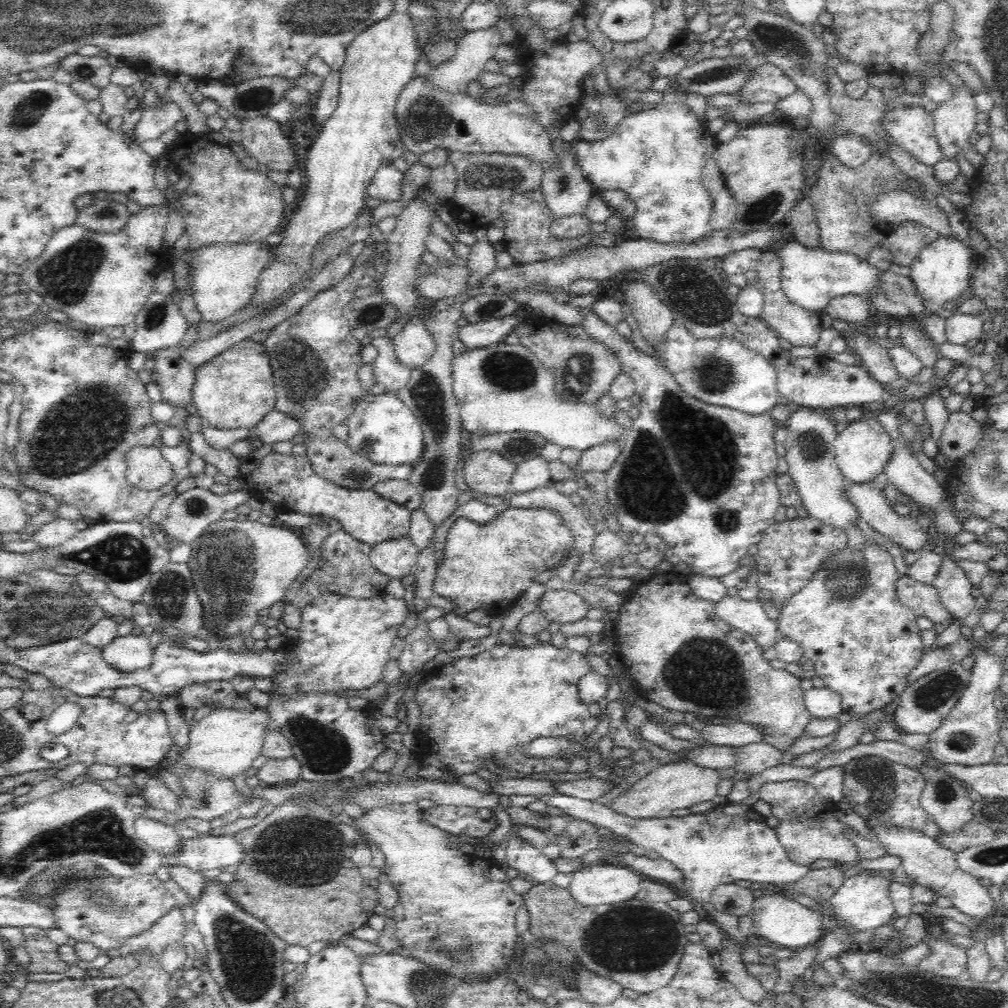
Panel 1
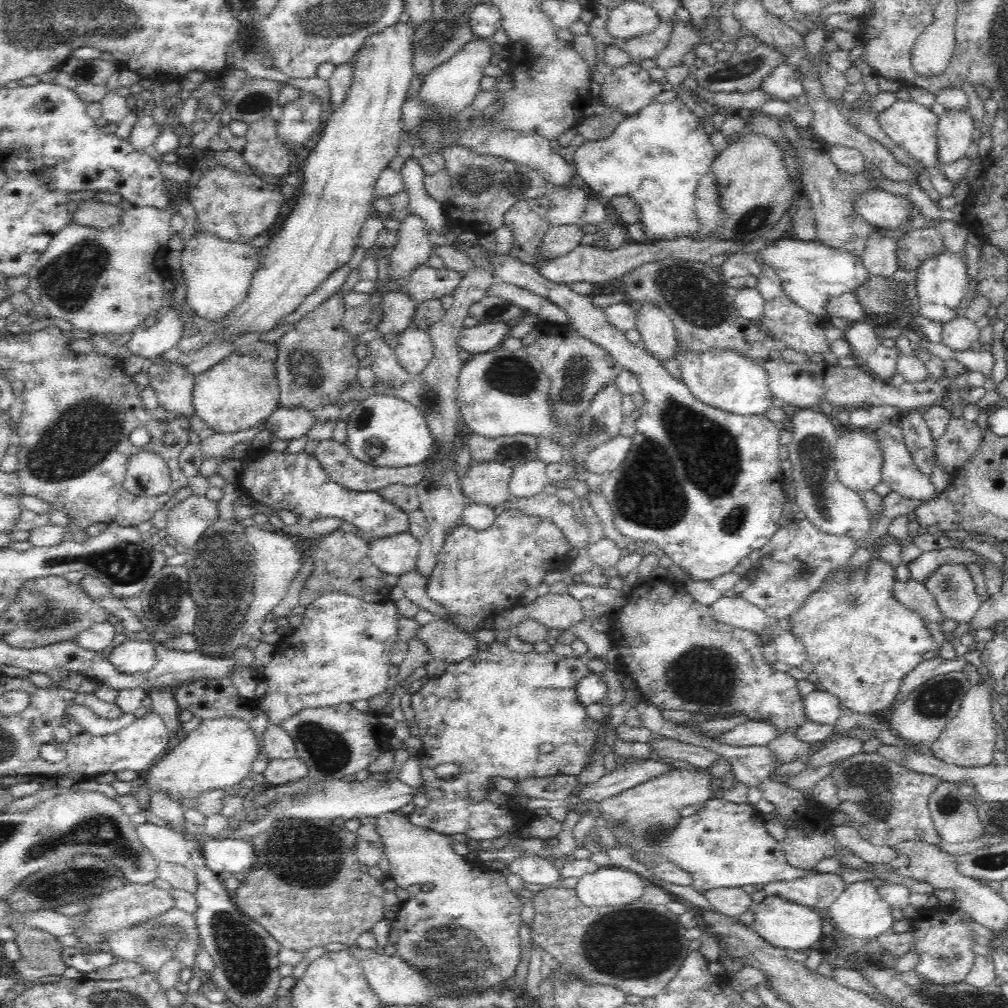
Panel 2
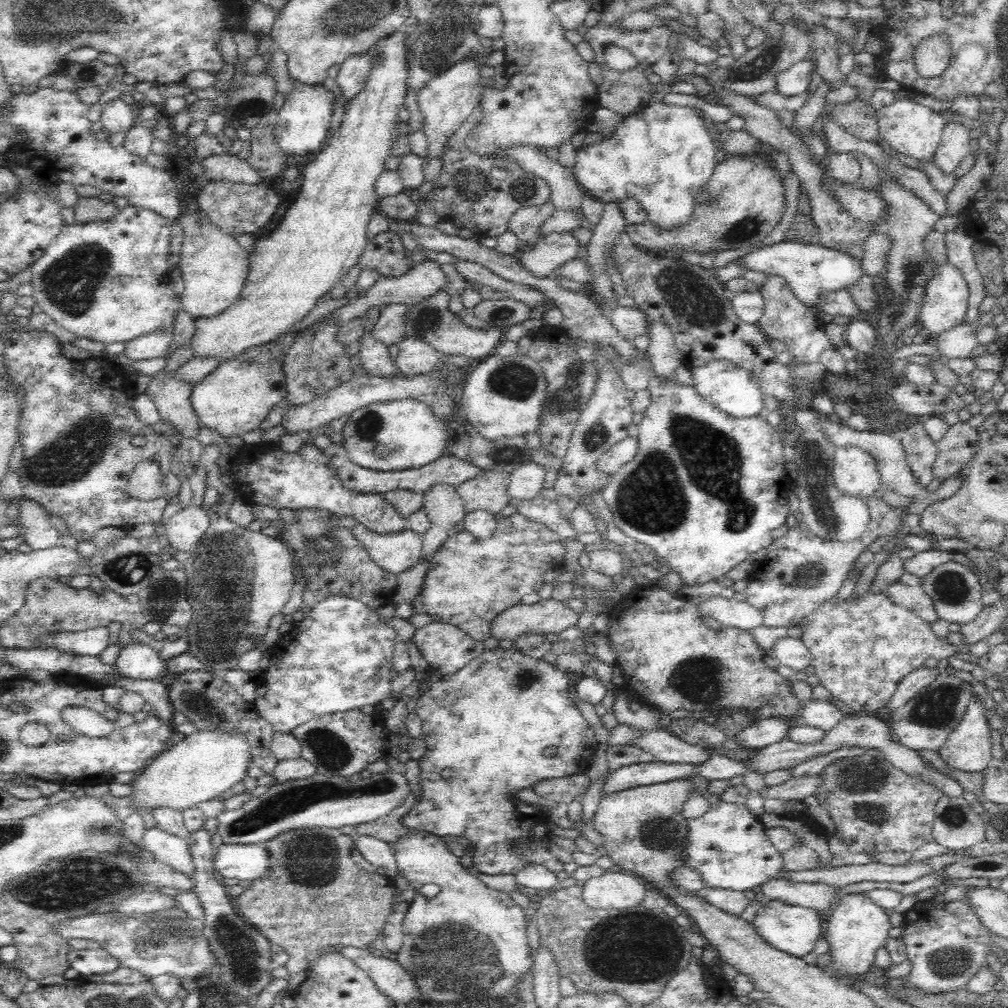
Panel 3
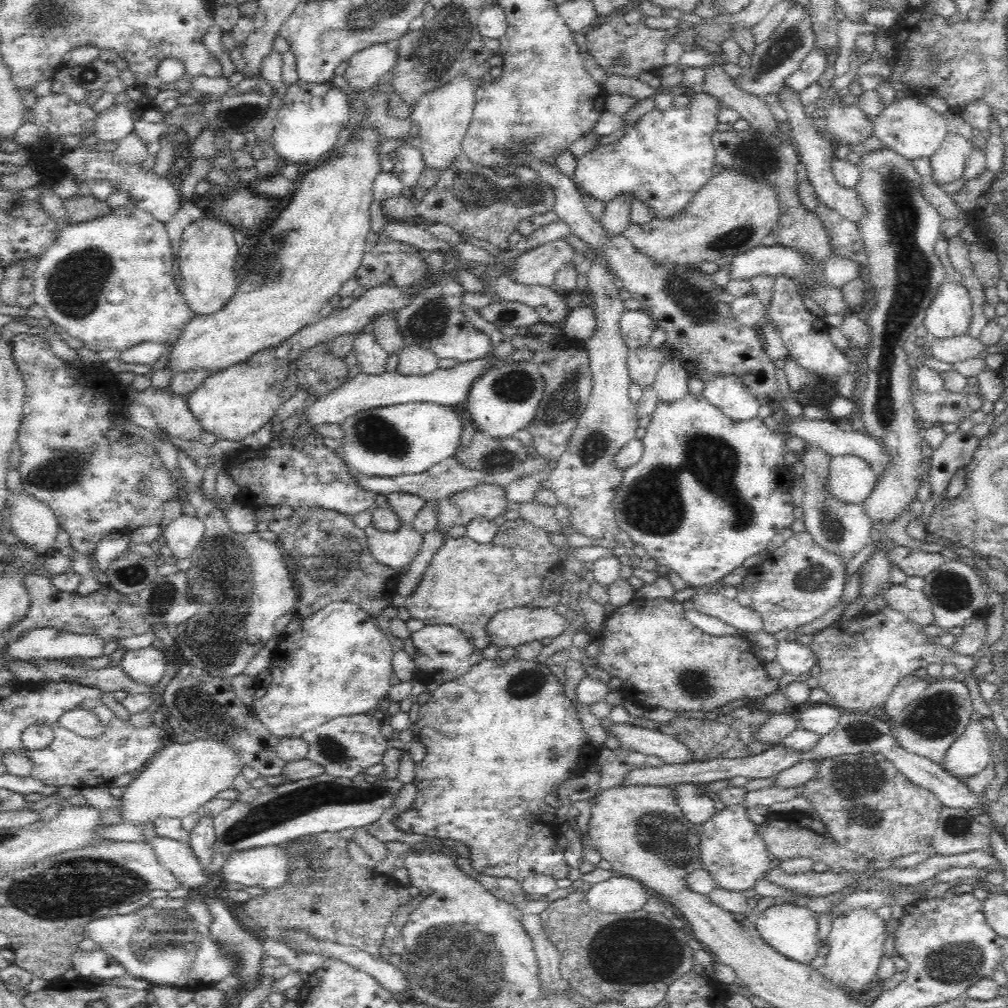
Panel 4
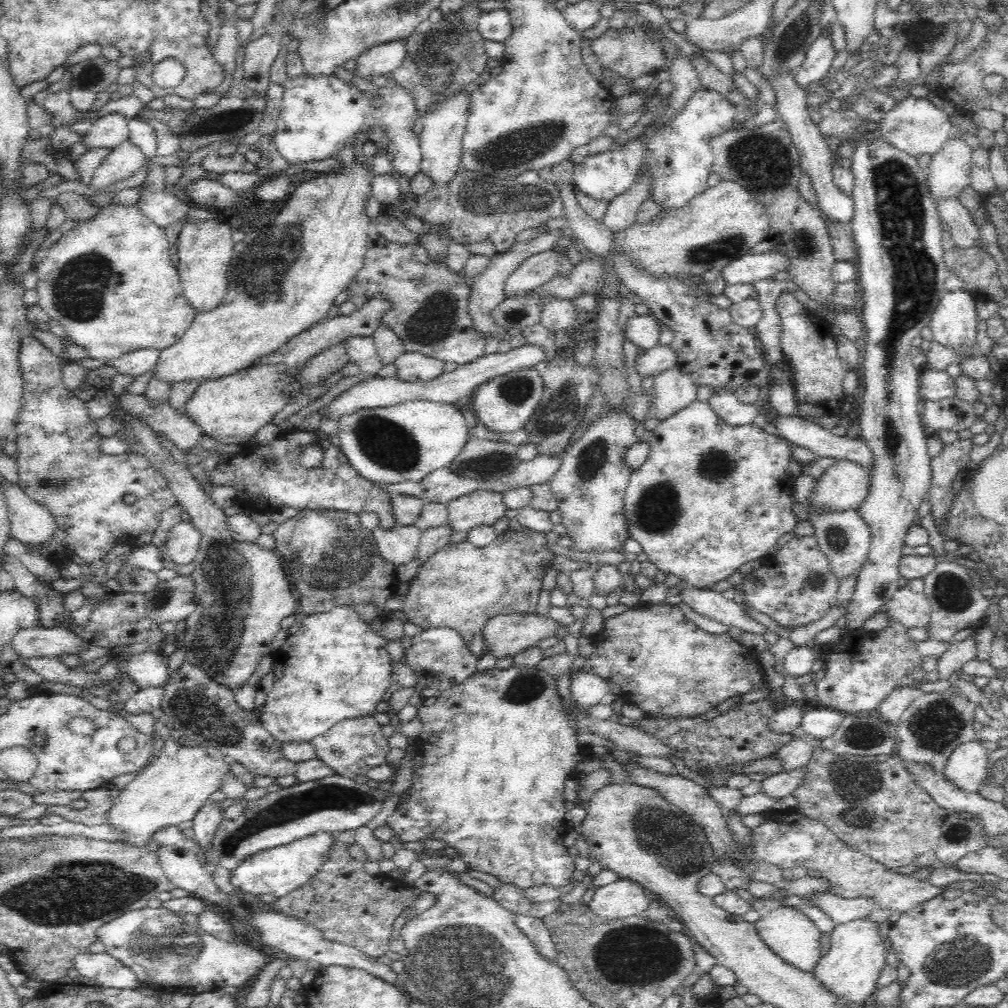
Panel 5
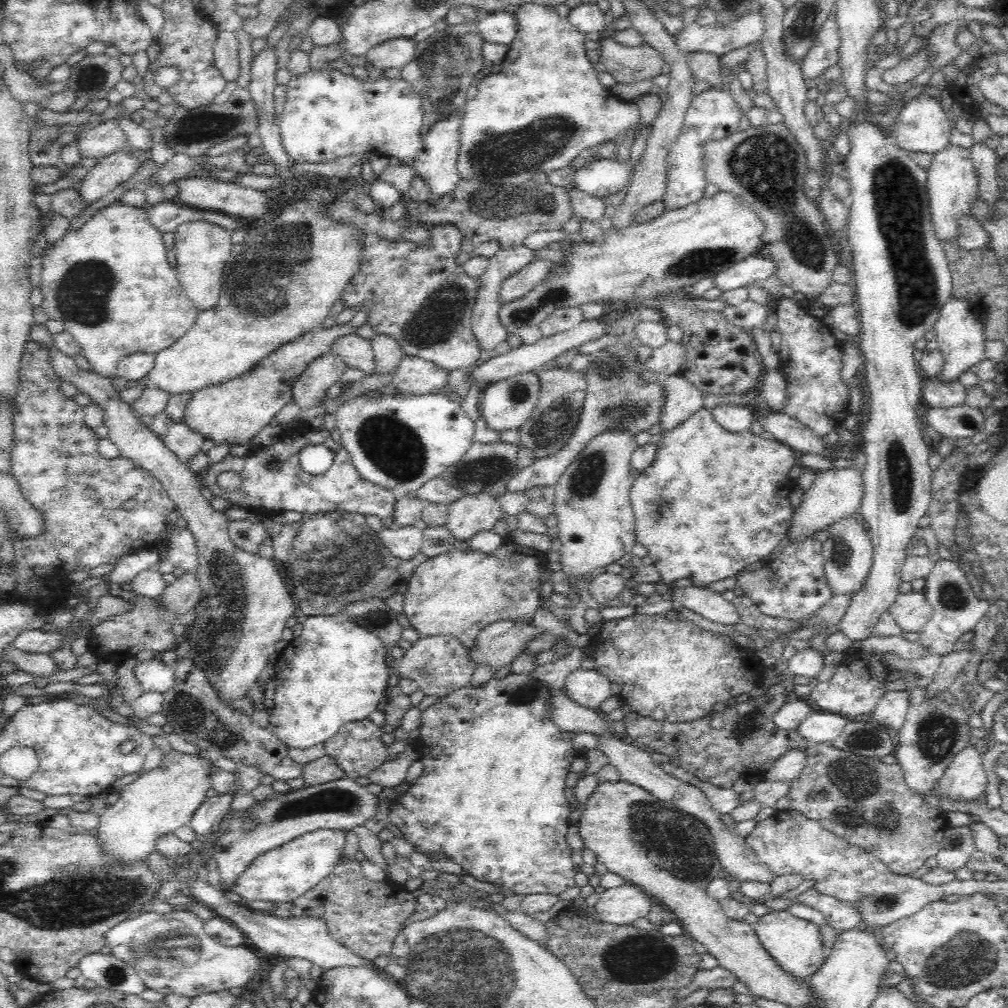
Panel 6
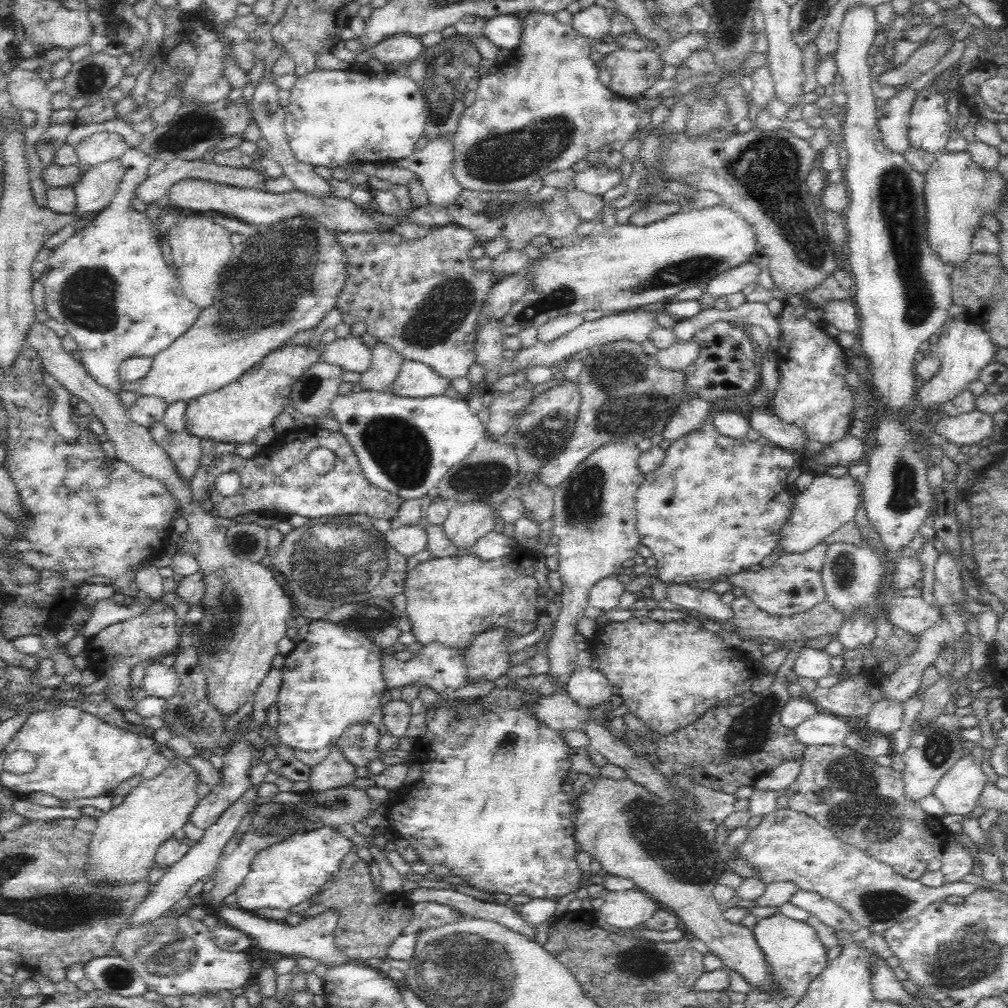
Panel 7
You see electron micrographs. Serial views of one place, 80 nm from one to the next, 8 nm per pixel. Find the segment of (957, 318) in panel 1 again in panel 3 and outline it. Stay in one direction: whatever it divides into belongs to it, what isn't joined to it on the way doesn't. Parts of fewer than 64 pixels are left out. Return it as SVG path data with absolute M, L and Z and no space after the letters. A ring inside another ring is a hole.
M965 321L942 332L933 341L938 344L944 360L970 358L972 351L979 345L977 331Z

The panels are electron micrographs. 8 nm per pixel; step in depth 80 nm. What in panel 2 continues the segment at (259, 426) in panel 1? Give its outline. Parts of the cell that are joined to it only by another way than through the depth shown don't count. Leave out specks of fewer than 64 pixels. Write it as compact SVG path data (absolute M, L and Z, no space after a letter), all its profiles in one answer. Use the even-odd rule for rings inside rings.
M277 409L264 422L264 430L273 438L292 440L300 438L318 422L306 409Z

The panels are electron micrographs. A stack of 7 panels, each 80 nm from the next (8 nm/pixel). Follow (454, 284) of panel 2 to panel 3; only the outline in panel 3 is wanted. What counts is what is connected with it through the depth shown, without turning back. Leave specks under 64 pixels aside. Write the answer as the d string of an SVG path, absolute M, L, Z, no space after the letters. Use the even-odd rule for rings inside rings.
M428 260L414 266L410 272L402 273L402 276L380 278L370 289L360 292L356 300L352 300L348 305L336 310L334 317L337 318L337 322L342 326L344 322L350 322L352 318L364 318L371 307L379 307L381 309L386 304L392 304L392 302L402 302L412 306L422 303L422 300L431 298L434 294L438 294L440 290L444 290L444 288L449 286L450 278L441 270L440 264Z

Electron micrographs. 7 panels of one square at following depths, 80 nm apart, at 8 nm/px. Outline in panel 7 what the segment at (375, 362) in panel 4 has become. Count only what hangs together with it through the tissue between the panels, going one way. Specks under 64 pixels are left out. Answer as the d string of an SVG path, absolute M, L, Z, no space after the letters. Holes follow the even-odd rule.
M358 336L337 338L323 347L320 361L328 361L344 370L366 372L371 368L372 353Z

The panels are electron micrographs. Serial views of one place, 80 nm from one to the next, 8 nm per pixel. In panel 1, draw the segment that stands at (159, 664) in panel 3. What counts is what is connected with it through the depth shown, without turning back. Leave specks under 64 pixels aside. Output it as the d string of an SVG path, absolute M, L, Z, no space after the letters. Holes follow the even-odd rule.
M132 633L114 637L110 644L101 648L101 655L108 666L127 673L148 668L153 662L148 639Z

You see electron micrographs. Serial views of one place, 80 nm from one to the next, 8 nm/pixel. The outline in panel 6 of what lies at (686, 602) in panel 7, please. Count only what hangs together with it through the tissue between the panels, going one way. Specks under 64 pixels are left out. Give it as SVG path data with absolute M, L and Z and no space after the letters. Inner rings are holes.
M694 585L674 587L670 591L674 600L678 600L688 610L700 614L710 622L726 624L726 626L742 622L742 615L738 613L736 605L733 601L725 600L722 593Z

